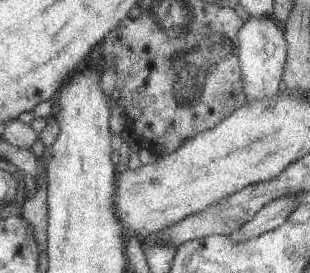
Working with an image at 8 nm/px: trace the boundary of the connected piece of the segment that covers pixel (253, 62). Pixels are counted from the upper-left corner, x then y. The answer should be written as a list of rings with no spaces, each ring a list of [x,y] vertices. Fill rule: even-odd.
[[[249,16],[237,30],[237,47],[245,100],[268,98],[279,91],[286,60],[286,41],[274,20],[268,16]]]

